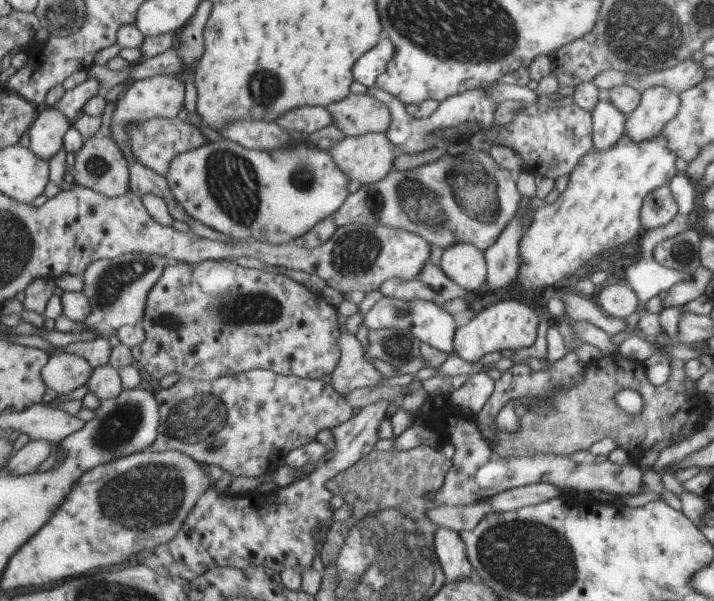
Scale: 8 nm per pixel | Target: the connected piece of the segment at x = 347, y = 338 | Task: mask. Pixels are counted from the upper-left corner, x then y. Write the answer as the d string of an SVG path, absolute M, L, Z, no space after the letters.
M347 332L340 339L342 358L331 374L334 390L347 395L353 390L379 385L385 378L366 357L362 344Z

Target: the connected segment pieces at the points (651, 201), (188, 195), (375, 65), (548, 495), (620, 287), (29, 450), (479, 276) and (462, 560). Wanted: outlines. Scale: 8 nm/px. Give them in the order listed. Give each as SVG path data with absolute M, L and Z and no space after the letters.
M669 185L653 190L645 201L641 221L644 231L657 229L672 222L678 212L676 196Z
M221 136L217 141L208 141L204 146L176 157L167 179L177 202L196 220L236 240L289 243L308 233L326 217L332 217L351 193L350 178L332 160L329 147L315 144L294 140L289 147L254 150Z
M388 38L378 42L376 46L366 54L363 54L354 62L354 78L359 89L374 87L377 78L392 63L395 46Z
M538 483L516 487L484 501L493 506L494 512L502 512L537 505L558 496L562 496L560 488L550 483Z
M607 282L605 287L598 288L595 302L606 316L625 319L638 308L636 291L626 284Z
M31 440L11 458L9 467L15 475L38 473L38 468L52 456L54 450L52 441Z
M457 242L444 249L440 268L468 291L480 293L488 276L485 254L473 243Z
M438 527L434 544L446 578L450 578L450 582L470 576L473 564L467 557L466 542L458 531Z

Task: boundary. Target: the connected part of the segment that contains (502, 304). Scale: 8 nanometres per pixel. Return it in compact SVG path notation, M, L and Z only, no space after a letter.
M518 300L500 301L484 309L474 318L463 320L457 334L458 354L471 363L478 362L483 355L496 350L521 349L534 344L538 334L538 314Z

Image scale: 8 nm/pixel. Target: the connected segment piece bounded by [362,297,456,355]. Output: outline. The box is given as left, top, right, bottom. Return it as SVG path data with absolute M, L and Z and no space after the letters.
M382 297L374 307L372 307L363 316L363 324L368 329L410 329L412 334L419 338L422 343L429 344L440 352L452 354L454 346L452 346L452 338L454 338L454 318L444 312L440 305L432 304L432 301L401 301L390 297Z

